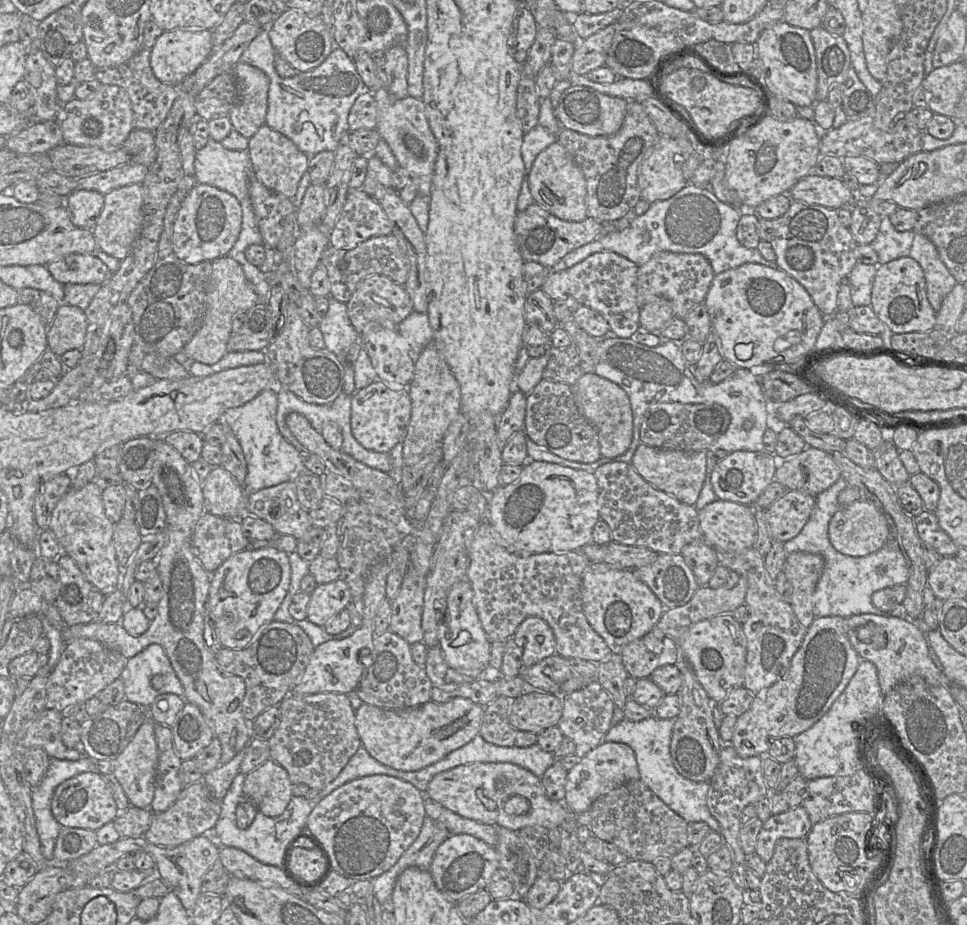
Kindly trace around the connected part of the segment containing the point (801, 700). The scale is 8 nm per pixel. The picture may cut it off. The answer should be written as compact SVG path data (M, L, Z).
M840 616L816 617L807 628L802 644L794 654L785 674L761 694L756 695L749 709L737 718L731 744L740 757L767 755L775 739L783 736L795 737L809 729L840 696L860 663L860 657L845 631L845 619Z

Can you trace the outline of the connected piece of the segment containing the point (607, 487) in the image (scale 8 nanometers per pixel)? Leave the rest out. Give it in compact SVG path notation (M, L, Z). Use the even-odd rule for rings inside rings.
M611 462L601 465L594 476L599 488L599 516L609 525L612 541L646 547L657 553L681 554L685 545L704 539L695 505L685 504L656 489L635 471L632 463Z

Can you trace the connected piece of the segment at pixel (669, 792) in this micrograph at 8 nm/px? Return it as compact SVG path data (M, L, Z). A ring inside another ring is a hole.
M654 715L640 721L631 721L624 718L610 727L603 741L629 745L636 756L640 780L651 791L688 823L705 822L711 830L720 833L720 824L712 816L707 806L709 782L695 782L683 777L672 762L670 743L674 722L674 718L662 719Z

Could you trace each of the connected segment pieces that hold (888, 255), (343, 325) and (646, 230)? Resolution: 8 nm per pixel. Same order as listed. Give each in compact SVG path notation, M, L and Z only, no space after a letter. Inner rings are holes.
M889 216L881 219L881 225L876 238L869 244L878 254L878 264L909 256L915 237L914 231L897 231Z
M329 297L329 308L318 329L323 334L325 348L343 363L355 363L362 348L359 333L354 329L347 313L347 304Z
M688 184L673 197L653 202L645 214L637 216L623 231L617 230L616 222L603 223L599 236L603 247L590 250L582 254L582 257L597 252L615 252L640 266L655 254L669 251L705 256L715 275L746 263L780 269L775 261L764 259L757 248L746 248L738 241L737 226L740 217L737 208L721 202L711 188Z

